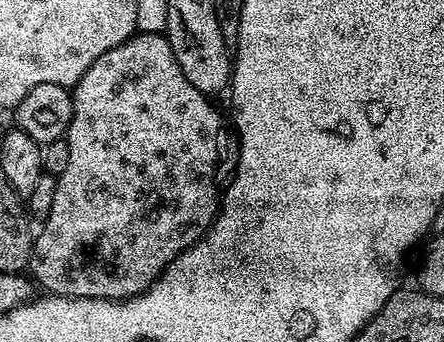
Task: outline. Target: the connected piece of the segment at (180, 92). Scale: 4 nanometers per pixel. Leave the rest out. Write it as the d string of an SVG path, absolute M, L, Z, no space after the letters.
M136 33L123 44L97 57L97 61L93 61L93 65L89 65L89 69L85 69L85 73L76 81L71 91L71 100L73 117L65 134L69 145L69 162L65 165L65 173L56 178L53 209L49 209L49 213L42 220L43 228L40 231L38 228L31 244L29 271L34 282L38 286L40 283L44 287L44 292L53 295L64 295L74 299L132 299L133 296L146 291L180 253L203 238L211 228L229 176L235 170L237 147L229 127L227 132L227 127L223 124L222 113L210 103L212 100L206 94L199 92L192 82L186 79L170 47L170 41L163 33Z

